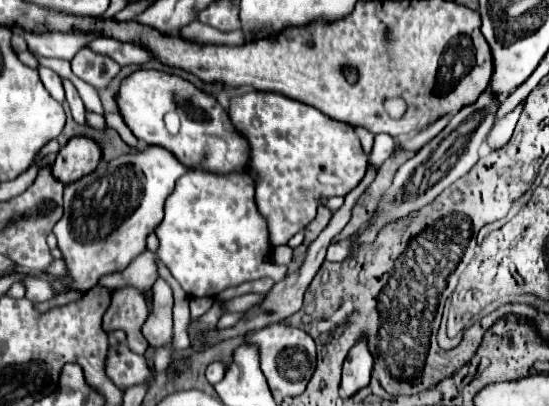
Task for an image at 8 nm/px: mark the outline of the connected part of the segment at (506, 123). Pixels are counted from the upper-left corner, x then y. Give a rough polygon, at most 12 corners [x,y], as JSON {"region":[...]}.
{"region":[[525,101],[493,126],[487,136],[492,150],[509,142]]}

